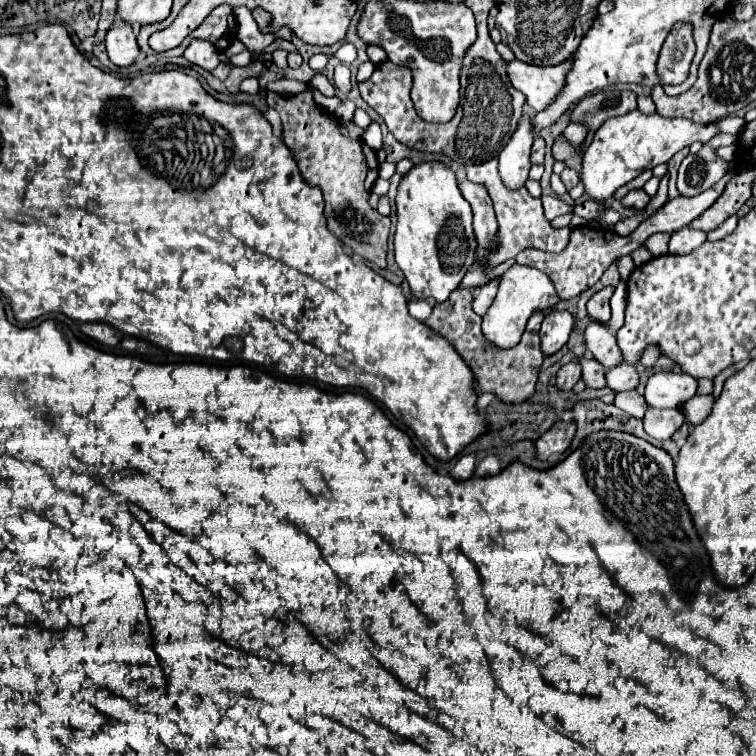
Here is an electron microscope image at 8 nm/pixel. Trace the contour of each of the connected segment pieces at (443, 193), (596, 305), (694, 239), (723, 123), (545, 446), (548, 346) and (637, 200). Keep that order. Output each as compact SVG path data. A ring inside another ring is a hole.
M436 160L412 166L400 180L396 212L396 264L404 272L416 298L434 298L436 302L444 302L476 260L472 208L458 188L454 170Z
M602 288L600 292L596 292L590 300L588 300L588 316L592 316L592 320L598 320L598 322L608 322L610 320L610 296L612 296L614 288Z
M682 228L672 234L670 238L670 254L690 254L692 250L700 248L706 242L706 234L702 230Z
M726 116L726 118L722 118L722 120L716 122L716 126L718 126L720 132L728 132L728 134L734 134L734 136L738 132L742 132L742 124L744 124L744 120L738 118L738 116Z
M558 420L544 436L540 436L536 440L536 450L538 450L538 458L540 460L546 460L550 454L562 454L572 438L574 438L574 432L576 432L576 422L570 420L570 422L564 422L564 420Z
M552 310L544 316L540 338L542 338L542 352L544 356L558 352L566 342L574 326L574 316L568 310Z
M638 188L638 190L628 192L620 202L622 202L624 208L632 208L632 210L636 210L636 212L642 212L642 210L648 206L650 196L648 196L642 188Z

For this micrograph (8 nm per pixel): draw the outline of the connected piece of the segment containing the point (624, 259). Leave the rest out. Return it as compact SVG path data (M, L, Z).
M620 256L620 258L616 260L616 264L618 264L620 278L626 282L626 280L628 280L628 276L630 276L630 272L634 270L634 260L632 260L630 256Z

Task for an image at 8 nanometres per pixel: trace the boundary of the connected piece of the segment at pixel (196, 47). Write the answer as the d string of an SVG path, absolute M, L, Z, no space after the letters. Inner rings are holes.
M194 38L190 42L190 46L186 48L184 52L184 58L192 64L198 64L200 68L212 72L218 64L220 64L220 50L216 44L208 42L208 40L200 40L200 38Z

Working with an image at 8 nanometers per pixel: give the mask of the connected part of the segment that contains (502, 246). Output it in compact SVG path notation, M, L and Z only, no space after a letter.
M492 158L484 164L468 166L466 174L468 174L468 180L472 180L472 182L488 184L488 192L496 206L494 210L496 210L496 220L498 220L498 246L492 252L488 252L488 256L480 262L480 268L484 268L484 270L496 268L504 260L514 258L524 248L538 248L538 250L546 250L546 252L562 252L566 248L568 236L570 236L570 226L554 228L542 214L542 202L538 198L532 198L526 188L516 188L516 190L504 188L504 182L500 180L500 174L498 174L498 158Z

